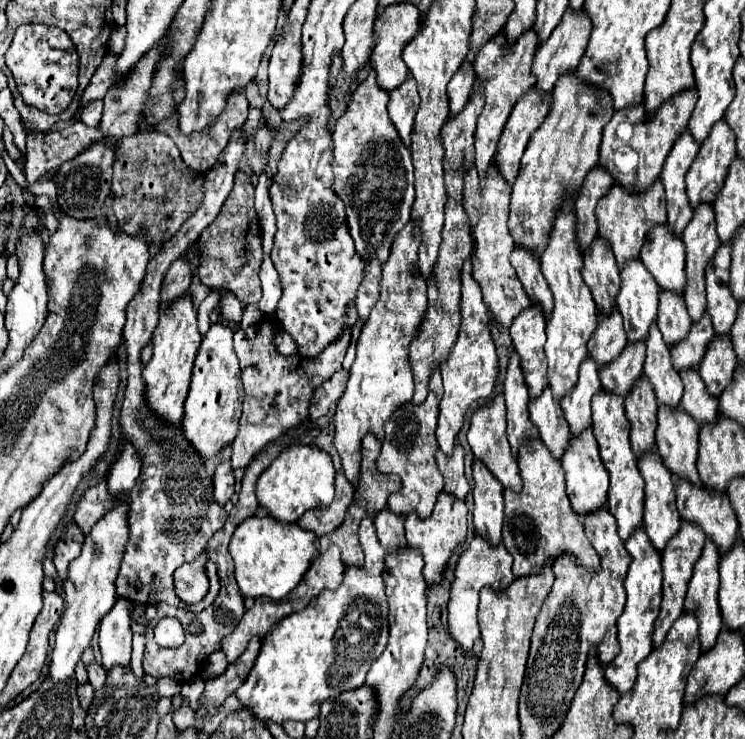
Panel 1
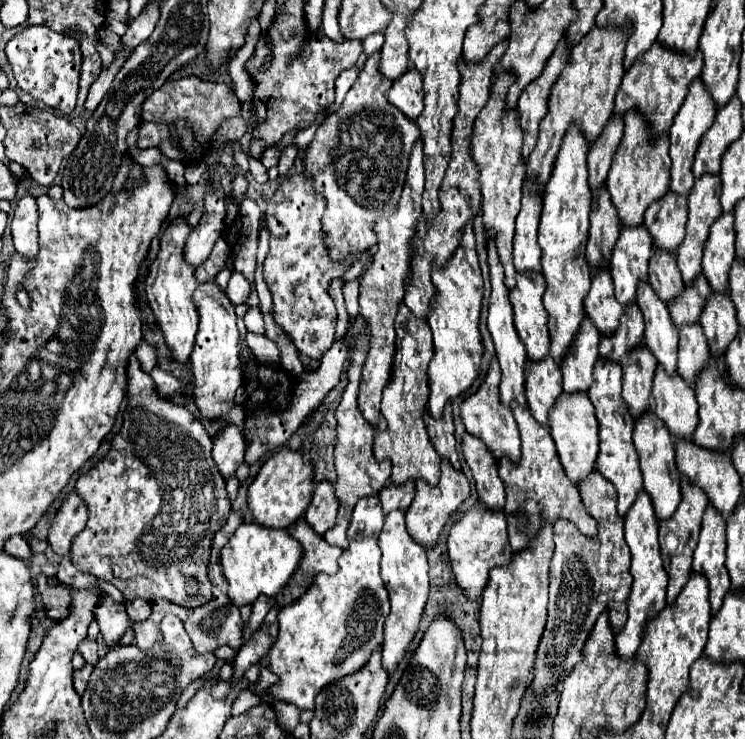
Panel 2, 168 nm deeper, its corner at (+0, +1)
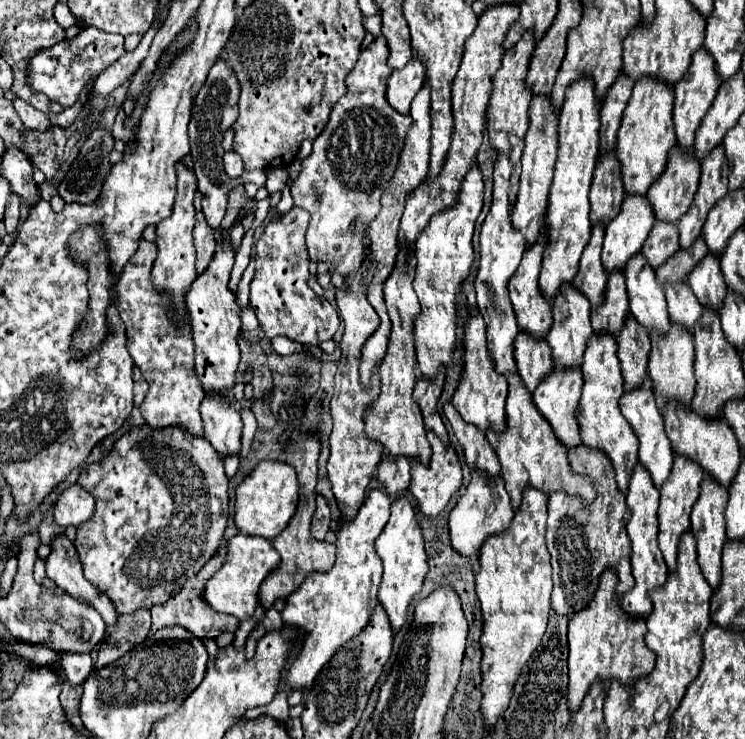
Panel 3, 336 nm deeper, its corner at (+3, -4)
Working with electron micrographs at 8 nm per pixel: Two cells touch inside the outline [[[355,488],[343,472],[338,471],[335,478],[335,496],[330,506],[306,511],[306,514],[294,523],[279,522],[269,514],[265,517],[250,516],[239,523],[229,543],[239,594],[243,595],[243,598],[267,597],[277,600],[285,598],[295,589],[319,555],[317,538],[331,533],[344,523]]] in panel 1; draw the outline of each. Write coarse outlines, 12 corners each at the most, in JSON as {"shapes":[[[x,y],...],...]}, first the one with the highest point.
{"shapes":[[[343,472],[326,508],[306,511],[297,524],[317,538],[338,529],[356,486]],[[269,514],[229,552],[243,598],[285,598],[319,555],[314,532]]]}

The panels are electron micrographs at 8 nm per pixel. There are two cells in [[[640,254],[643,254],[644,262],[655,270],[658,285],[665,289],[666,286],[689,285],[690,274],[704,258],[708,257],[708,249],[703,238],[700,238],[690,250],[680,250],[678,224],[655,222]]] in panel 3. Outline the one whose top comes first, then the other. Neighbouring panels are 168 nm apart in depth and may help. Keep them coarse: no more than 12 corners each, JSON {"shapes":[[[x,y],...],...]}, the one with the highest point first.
{"shapes":[[[655,222],[640,254],[652,270],[680,252],[678,224]],[[703,238],[680,250],[659,270],[662,288],[689,285],[708,249]]]}

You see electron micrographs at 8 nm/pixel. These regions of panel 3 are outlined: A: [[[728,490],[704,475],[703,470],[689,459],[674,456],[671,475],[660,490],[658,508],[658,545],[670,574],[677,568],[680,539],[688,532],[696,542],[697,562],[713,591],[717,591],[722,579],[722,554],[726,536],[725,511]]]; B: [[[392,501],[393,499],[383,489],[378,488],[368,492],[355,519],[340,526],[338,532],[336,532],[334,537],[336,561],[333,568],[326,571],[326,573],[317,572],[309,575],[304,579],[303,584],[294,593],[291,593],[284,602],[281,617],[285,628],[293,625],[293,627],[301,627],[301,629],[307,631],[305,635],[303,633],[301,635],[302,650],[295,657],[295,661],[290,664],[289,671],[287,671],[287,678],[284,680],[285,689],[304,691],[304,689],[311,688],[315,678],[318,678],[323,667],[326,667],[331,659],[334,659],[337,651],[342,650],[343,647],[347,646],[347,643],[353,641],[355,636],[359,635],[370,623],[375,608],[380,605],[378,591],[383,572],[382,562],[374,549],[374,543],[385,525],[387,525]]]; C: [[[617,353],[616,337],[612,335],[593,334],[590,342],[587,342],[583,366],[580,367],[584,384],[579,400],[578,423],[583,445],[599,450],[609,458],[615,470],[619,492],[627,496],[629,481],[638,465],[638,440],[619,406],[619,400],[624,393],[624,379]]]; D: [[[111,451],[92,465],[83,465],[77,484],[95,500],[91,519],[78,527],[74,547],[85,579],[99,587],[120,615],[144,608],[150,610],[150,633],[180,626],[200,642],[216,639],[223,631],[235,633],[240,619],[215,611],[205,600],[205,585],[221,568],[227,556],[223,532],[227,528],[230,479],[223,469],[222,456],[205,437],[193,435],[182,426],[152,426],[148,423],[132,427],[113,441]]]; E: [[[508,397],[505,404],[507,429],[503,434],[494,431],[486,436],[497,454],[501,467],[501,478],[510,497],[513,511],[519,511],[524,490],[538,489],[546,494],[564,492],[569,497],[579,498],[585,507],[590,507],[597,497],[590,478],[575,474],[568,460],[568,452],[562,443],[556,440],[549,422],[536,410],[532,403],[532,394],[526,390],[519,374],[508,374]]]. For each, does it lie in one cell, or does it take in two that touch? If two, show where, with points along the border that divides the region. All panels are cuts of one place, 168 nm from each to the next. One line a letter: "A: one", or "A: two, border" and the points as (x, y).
A: two, border (706, 476), (700, 483), (699, 496), (690, 511), (690, 531)
B: one
C: one
D: two, border (222, 539), (212, 555), (182, 585), (176, 594), (165, 602), (155, 604), (149, 609)
E: one

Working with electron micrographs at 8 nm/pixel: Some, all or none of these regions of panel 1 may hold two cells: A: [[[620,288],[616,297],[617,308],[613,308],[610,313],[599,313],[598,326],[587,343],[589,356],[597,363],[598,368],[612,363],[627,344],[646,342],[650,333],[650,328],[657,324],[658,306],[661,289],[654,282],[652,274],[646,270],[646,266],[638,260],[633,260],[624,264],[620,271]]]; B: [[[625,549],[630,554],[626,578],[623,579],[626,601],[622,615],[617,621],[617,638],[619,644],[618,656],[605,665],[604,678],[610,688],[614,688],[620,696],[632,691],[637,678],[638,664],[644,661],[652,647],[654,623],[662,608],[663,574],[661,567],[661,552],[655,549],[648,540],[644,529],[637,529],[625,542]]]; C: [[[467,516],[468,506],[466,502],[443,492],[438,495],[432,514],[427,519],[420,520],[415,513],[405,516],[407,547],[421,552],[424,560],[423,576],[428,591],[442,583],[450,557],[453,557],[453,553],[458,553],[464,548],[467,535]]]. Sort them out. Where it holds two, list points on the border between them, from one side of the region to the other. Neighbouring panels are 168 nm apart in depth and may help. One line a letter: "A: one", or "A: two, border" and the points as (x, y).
A: two, border (617, 308), (622, 319), (627, 343)
B: one
C: one

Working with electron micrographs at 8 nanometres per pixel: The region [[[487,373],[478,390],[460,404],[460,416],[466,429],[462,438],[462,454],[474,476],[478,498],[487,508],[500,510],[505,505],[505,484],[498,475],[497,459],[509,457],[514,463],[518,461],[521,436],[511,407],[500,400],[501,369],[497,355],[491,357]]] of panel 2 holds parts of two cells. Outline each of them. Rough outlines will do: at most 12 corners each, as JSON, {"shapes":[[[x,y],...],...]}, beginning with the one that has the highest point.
{"shapes":[[[491,357],[478,390],[460,404],[466,431],[496,459],[521,456],[511,407]],[[468,431],[462,454],[487,508],[504,509],[497,459]]]}

